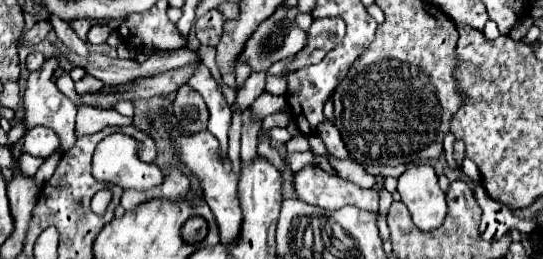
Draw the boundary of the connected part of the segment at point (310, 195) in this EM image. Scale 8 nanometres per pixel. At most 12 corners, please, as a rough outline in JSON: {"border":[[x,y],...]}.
{"border":[[321,167],[295,173],[301,201],[379,211],[379,195]]}

